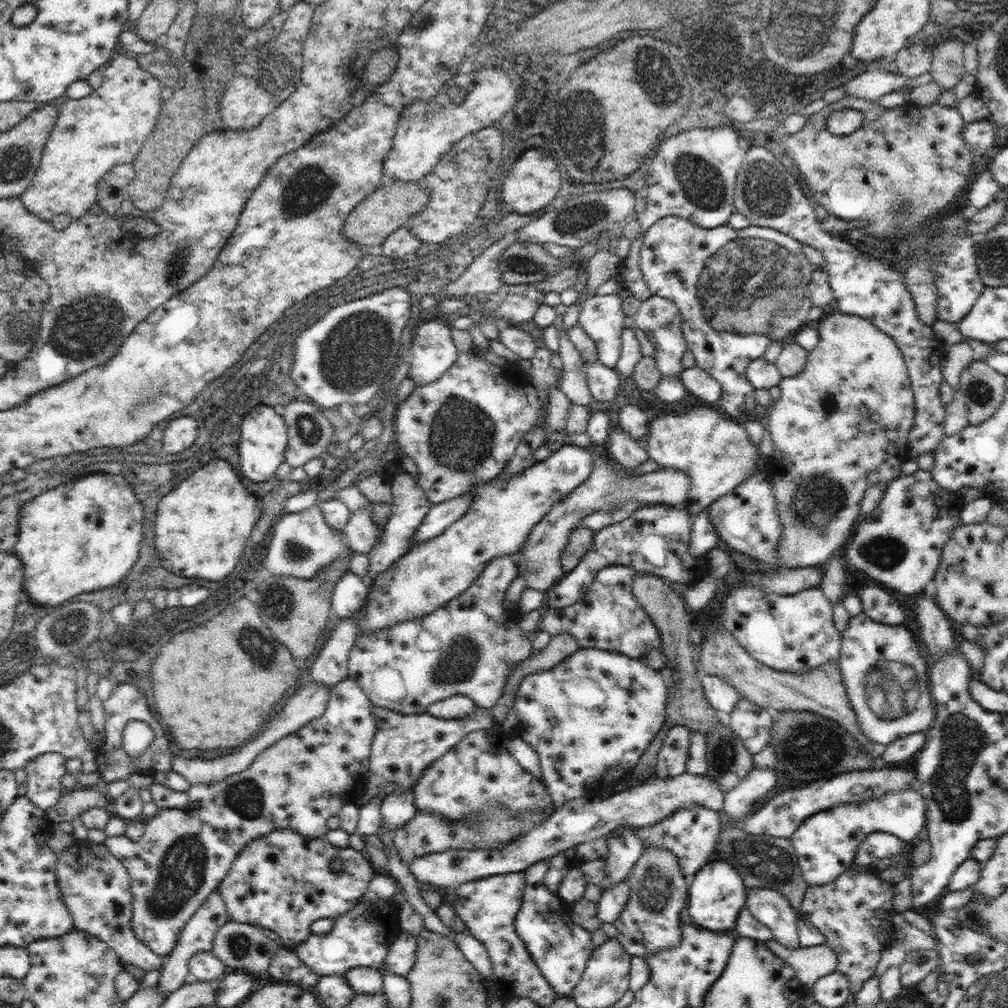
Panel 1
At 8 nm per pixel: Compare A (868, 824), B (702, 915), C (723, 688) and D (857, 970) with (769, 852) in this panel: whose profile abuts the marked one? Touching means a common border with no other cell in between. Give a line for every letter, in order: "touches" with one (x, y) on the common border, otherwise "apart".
A: touches (798, 863)
B: touches (736, 870)
C: apart
D: touches (802, 900)

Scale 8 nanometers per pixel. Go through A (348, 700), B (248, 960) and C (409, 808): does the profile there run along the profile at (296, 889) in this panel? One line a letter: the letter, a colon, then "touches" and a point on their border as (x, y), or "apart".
A: touches (265, 836)
B: touches (243, 922)
C: apart

